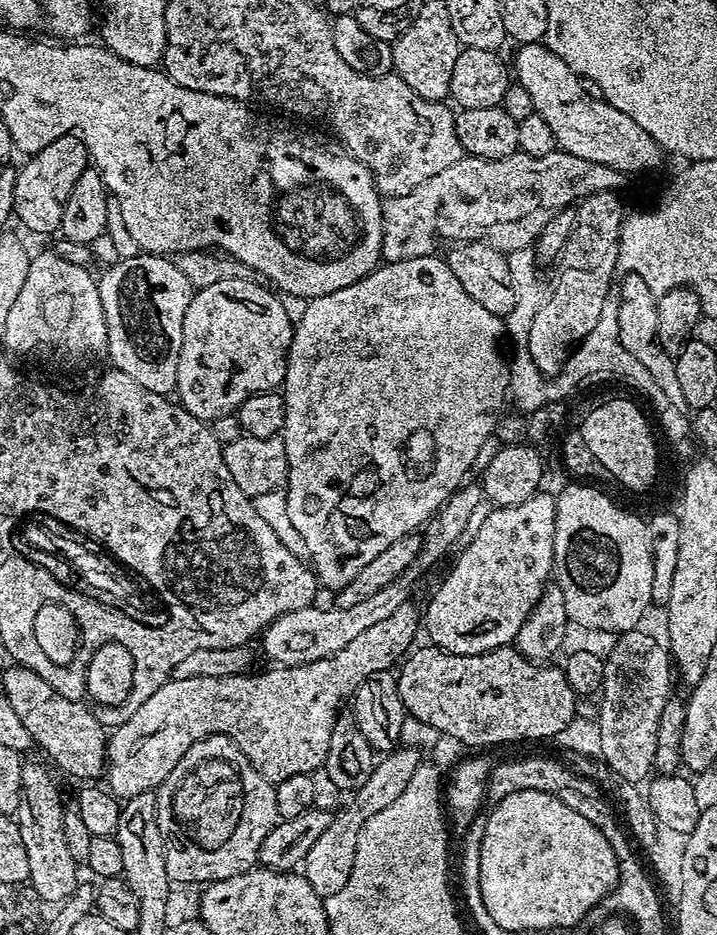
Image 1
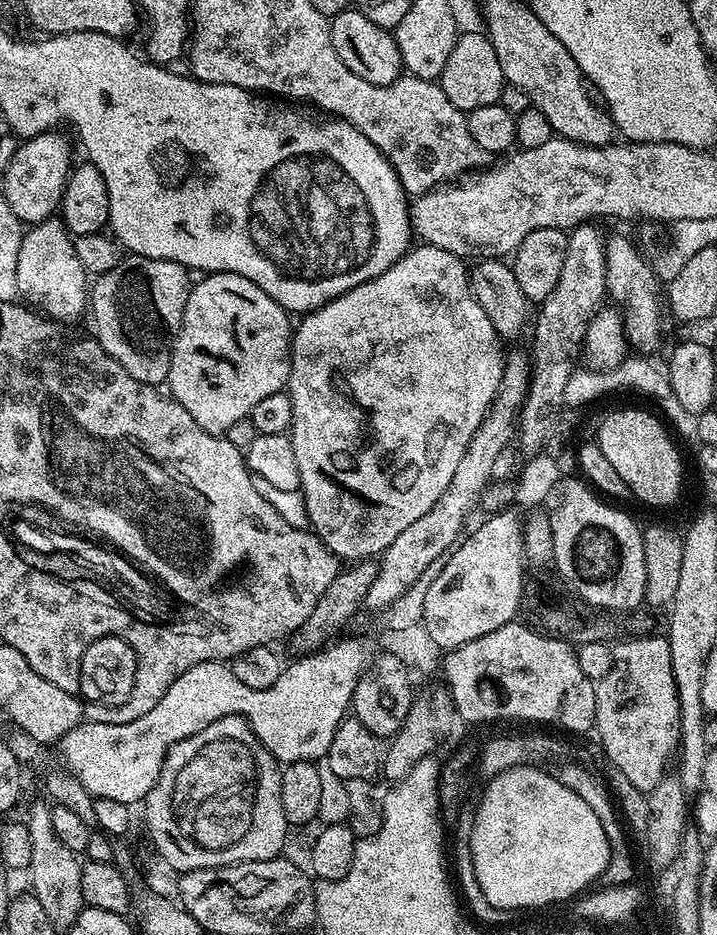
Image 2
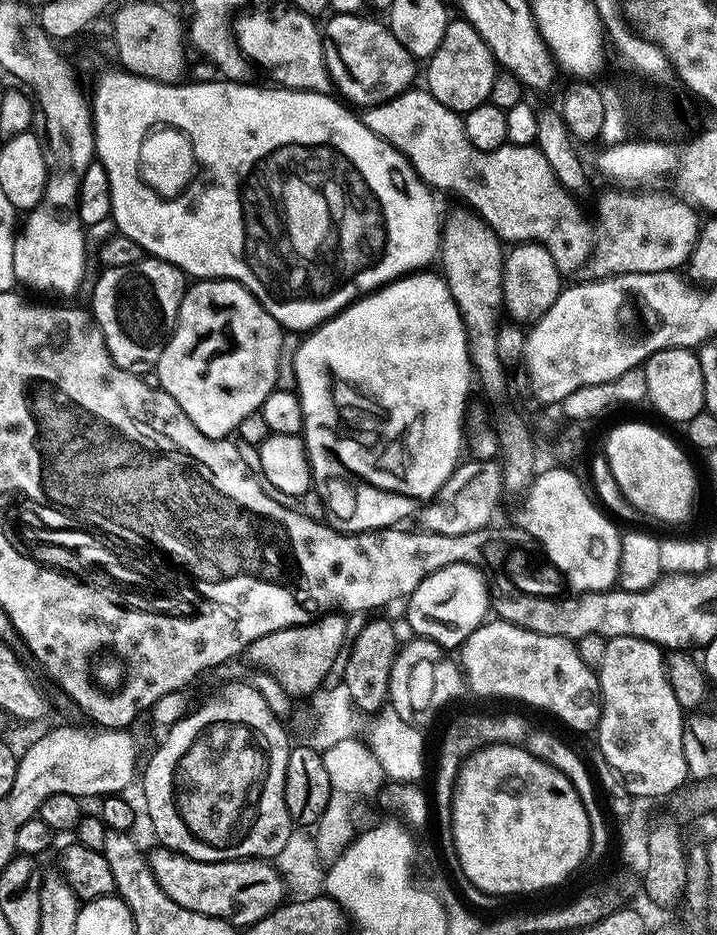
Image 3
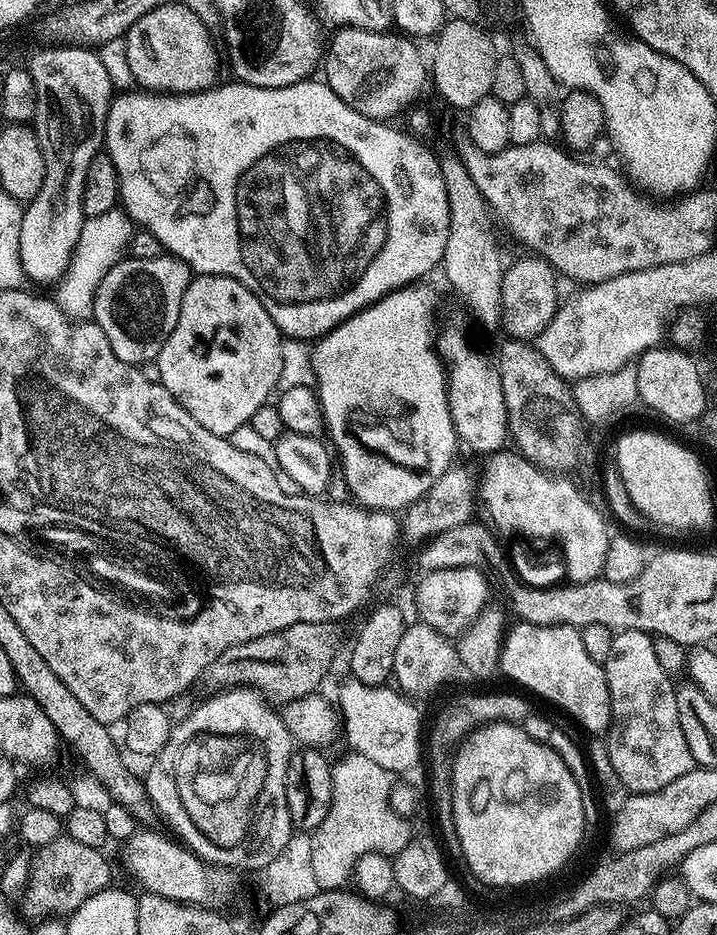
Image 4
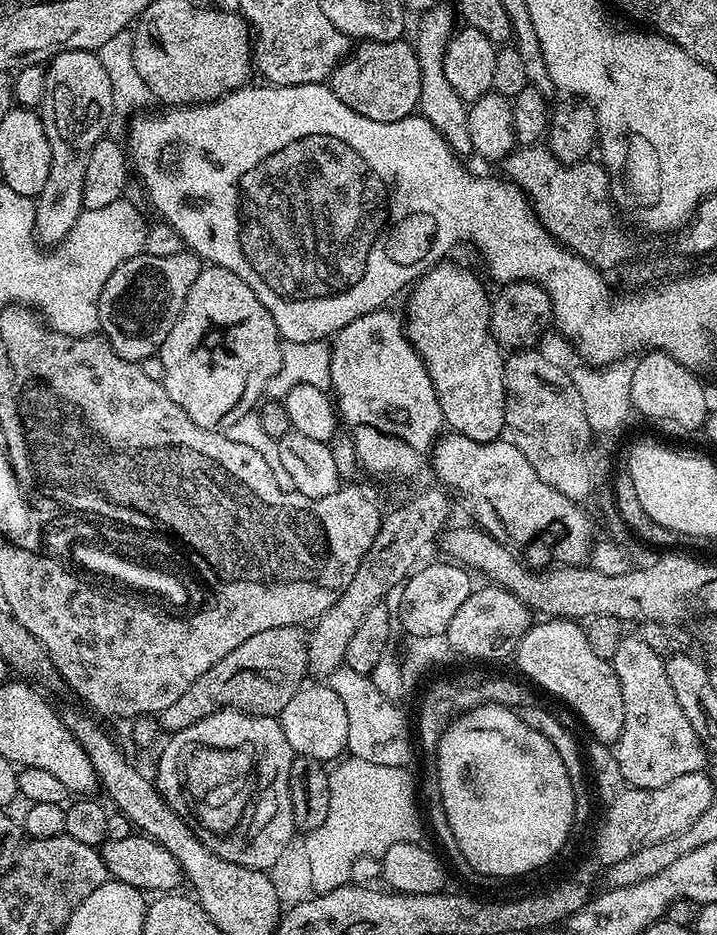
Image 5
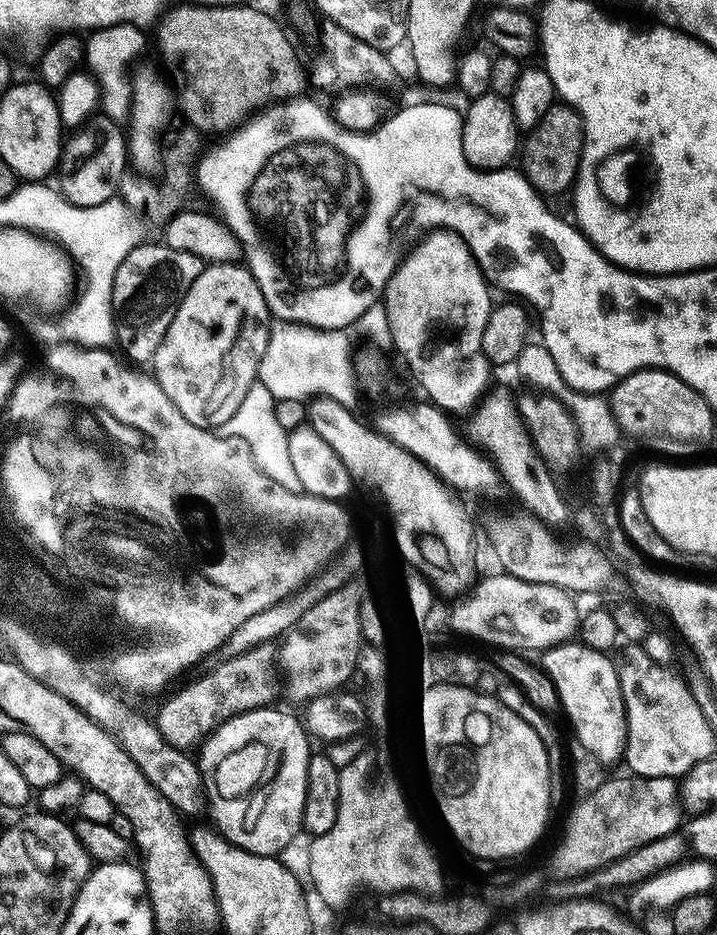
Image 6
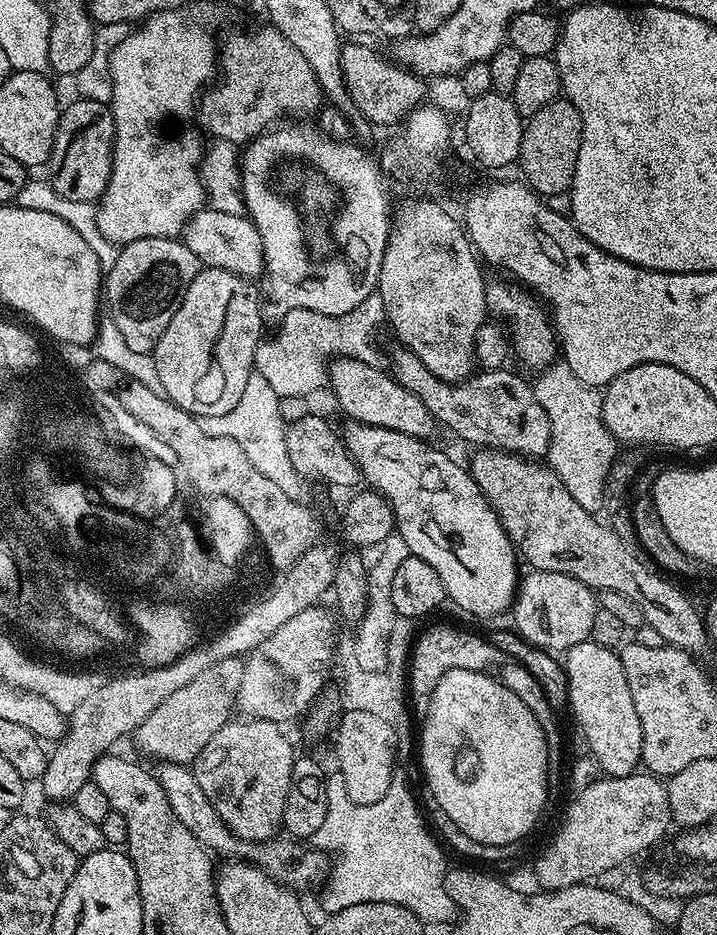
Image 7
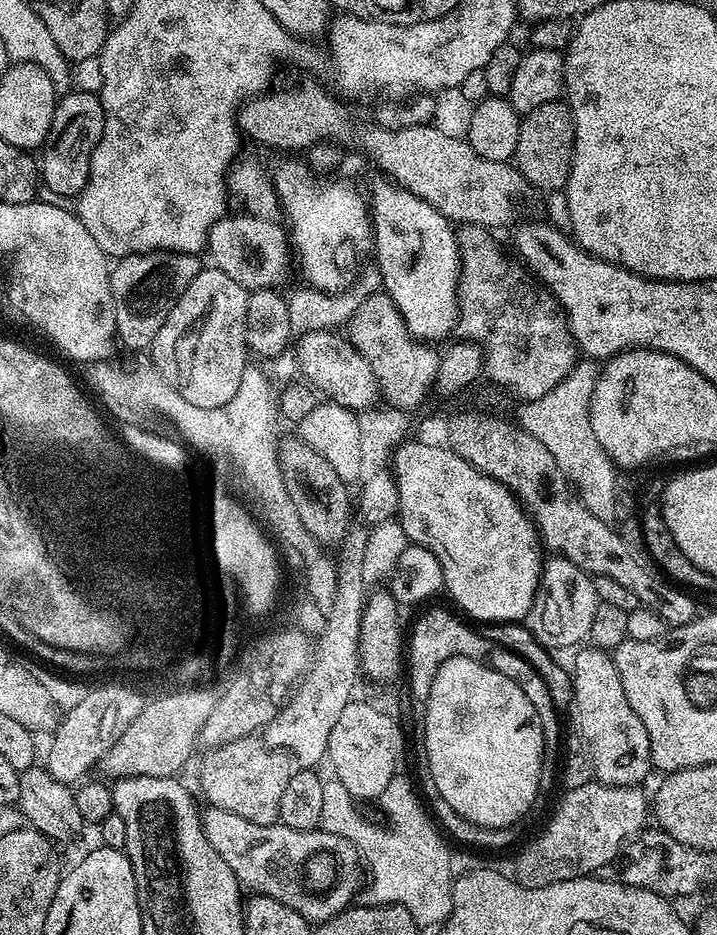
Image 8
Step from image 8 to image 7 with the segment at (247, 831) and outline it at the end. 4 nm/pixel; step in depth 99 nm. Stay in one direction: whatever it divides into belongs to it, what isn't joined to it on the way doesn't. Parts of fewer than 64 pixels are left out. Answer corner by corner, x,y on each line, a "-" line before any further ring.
157,763
154,768
154,775
162,790
168,796
172,809
177,818
194,834
194,838
209,853
220,858
227,858
229,861
242,860
263,870
267,876
284,885
289,890
301,890
300,888
319,889
326,880
326,864
320,860
308,860
308,852
303,848
303,843
292,838
273,838
271,840
242,840
236,833
230,831
226,822
218,814
215,806
208,801
202,786
198,786
198,778
195,771
186,764
165,764

